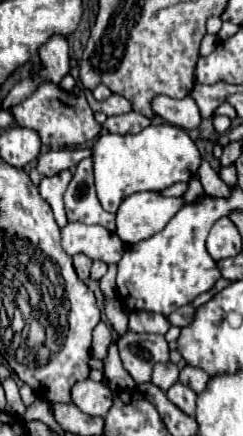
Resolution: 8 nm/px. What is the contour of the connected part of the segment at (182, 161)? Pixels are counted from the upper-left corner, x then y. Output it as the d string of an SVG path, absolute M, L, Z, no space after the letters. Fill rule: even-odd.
M151 124L137 134L111 134L103 132L91 144L91 160L95 172L95 186L101 206L107 212L117 212L119 204L135 192L161 192L175 182L187 182L197 174L201 164L201 154L195 142L187 136L183 128L171 124Z

